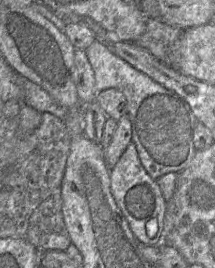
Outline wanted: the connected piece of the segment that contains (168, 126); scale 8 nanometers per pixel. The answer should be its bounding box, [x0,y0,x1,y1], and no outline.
[84,40,198,180]

